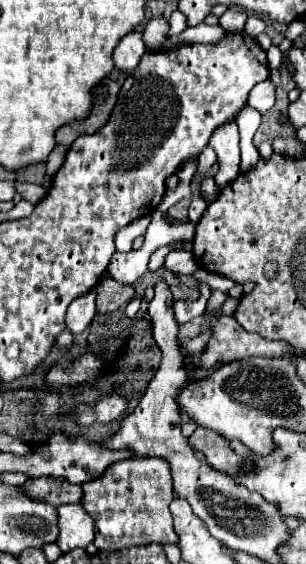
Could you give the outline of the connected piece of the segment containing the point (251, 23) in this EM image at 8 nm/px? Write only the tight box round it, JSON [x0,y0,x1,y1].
[243,16,265,38]

